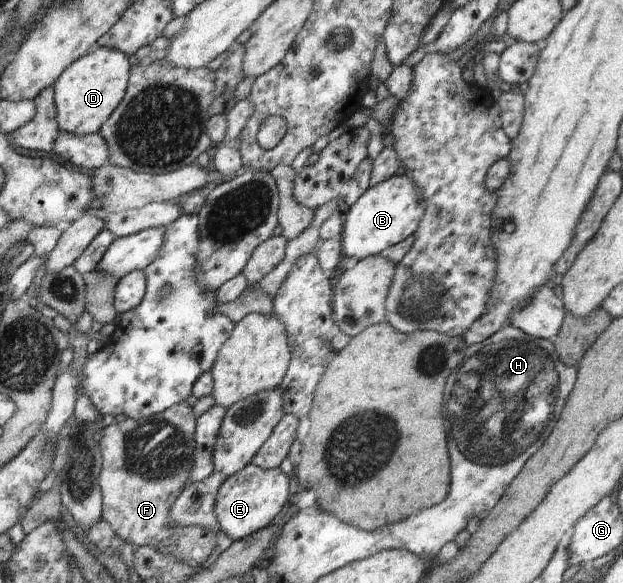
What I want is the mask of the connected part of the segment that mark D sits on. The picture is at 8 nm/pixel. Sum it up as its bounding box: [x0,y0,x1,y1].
[53,47,132,135]

